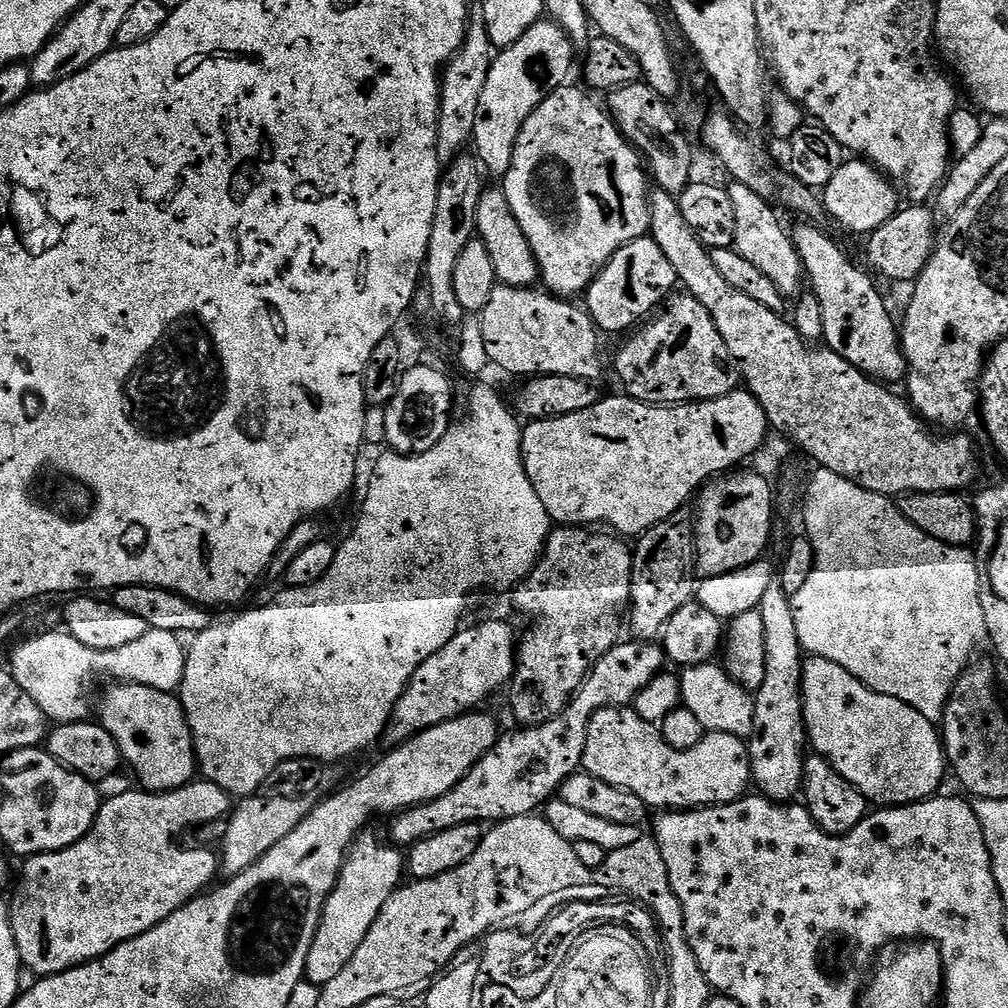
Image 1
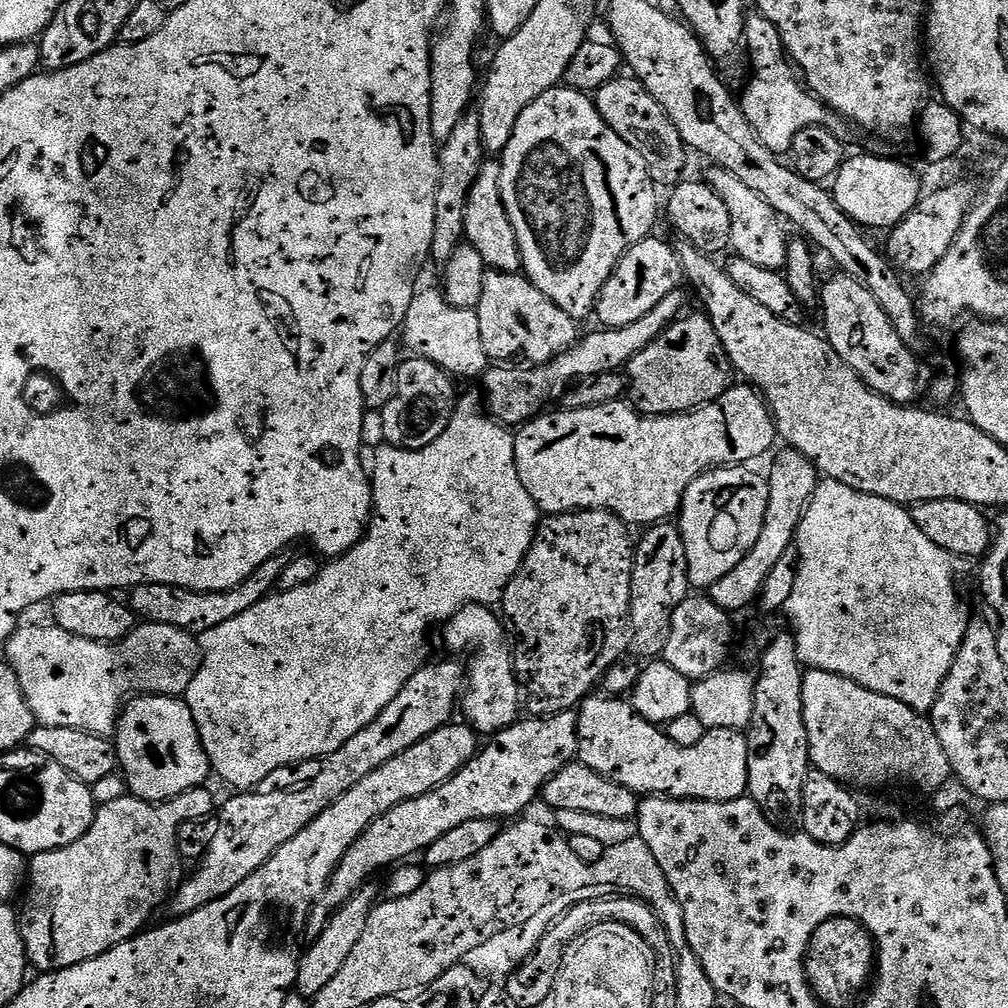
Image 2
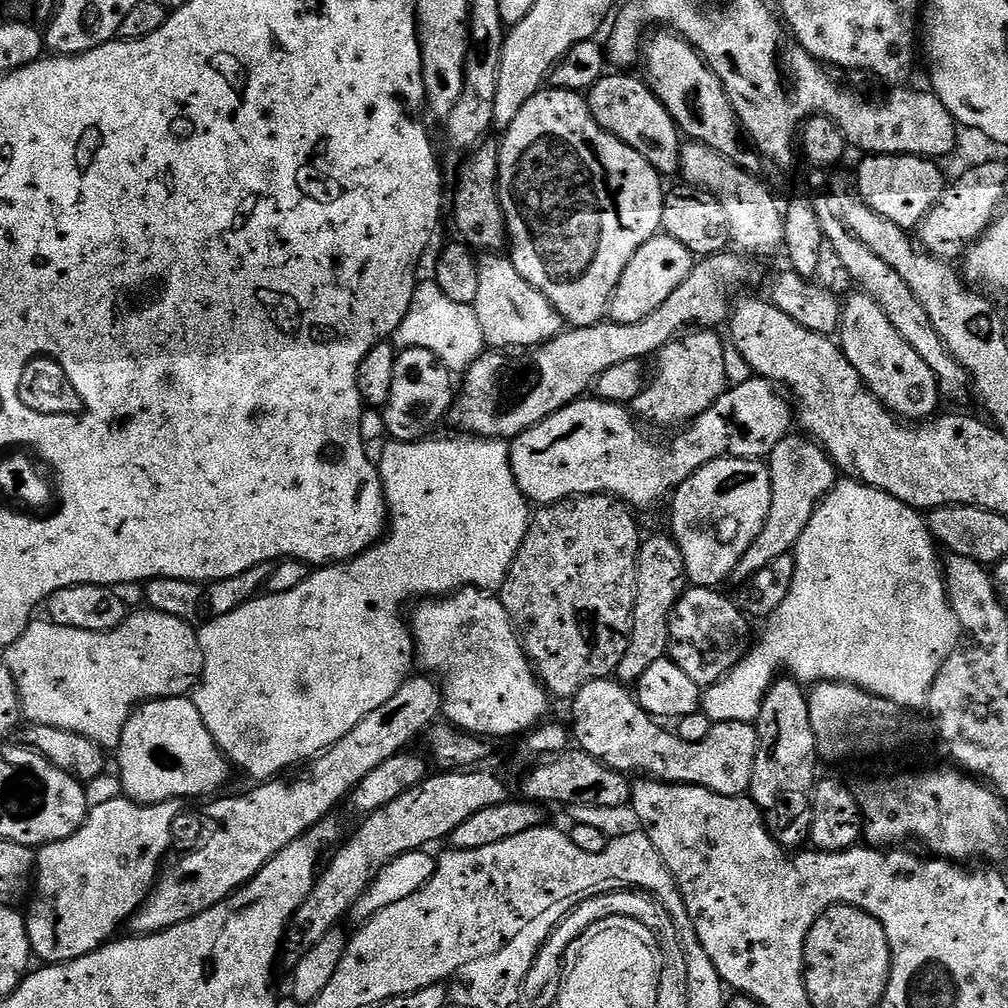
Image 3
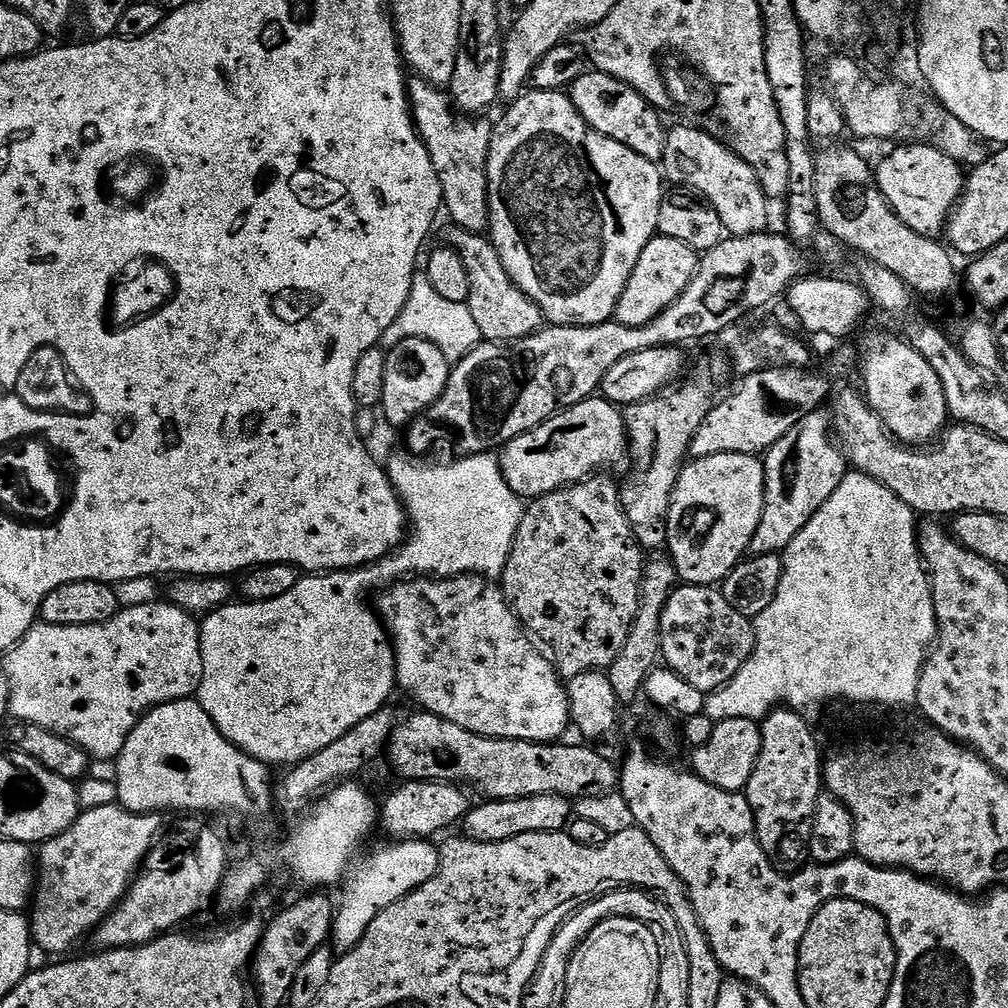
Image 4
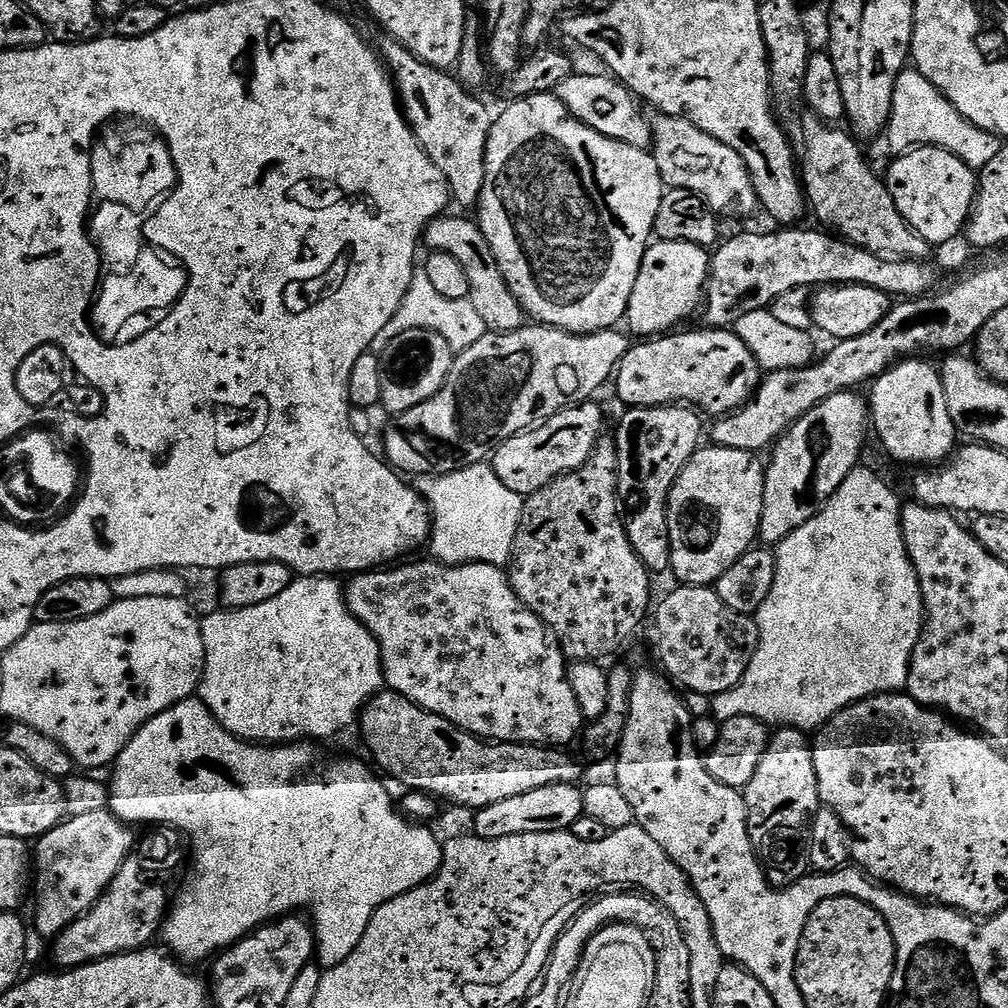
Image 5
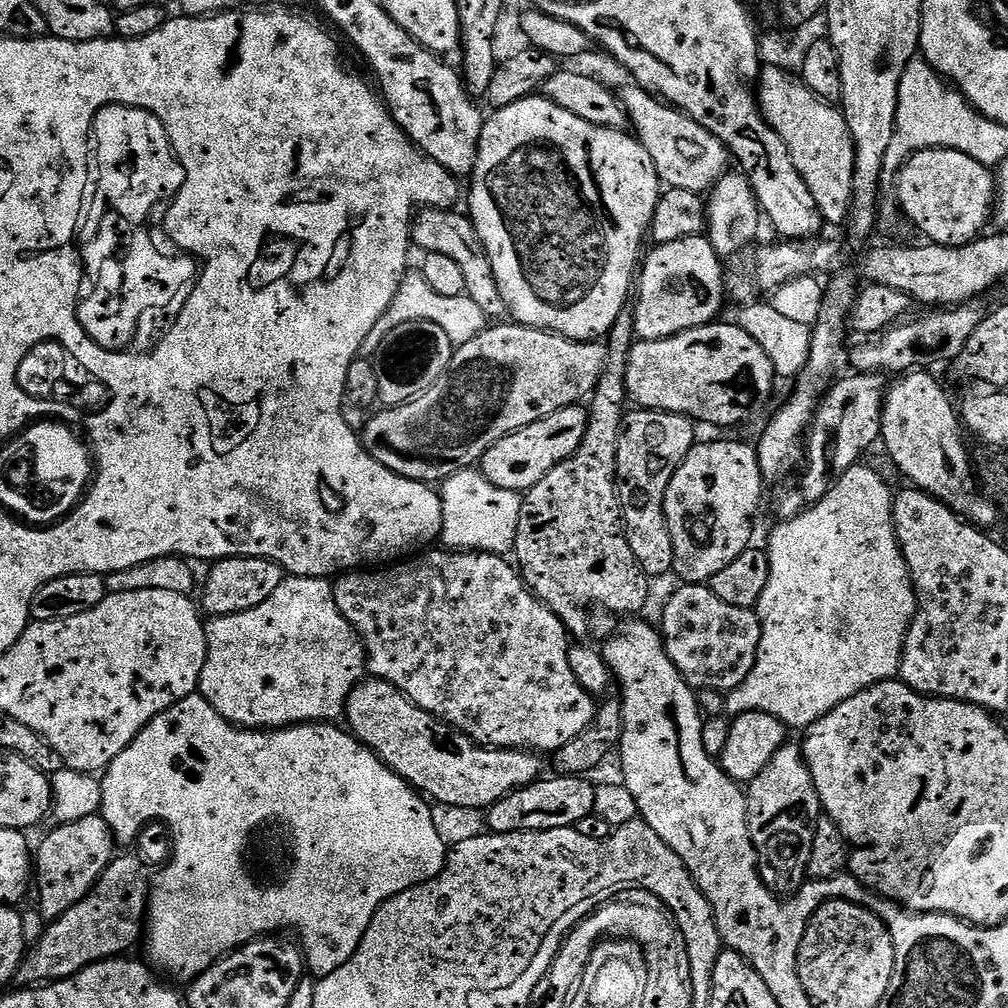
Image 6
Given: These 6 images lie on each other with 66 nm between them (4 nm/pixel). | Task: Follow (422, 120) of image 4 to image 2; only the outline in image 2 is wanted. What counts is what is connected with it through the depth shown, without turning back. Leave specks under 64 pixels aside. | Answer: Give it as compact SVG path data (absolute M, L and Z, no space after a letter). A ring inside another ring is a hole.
M485 159L480 168L480 173L466 204L464 239L470 246L474 246L474 250L478 250L478 254L482 254L482 262L486 262L491 271L515 273L521 271L518 238L514 234L514 226L510 226L510 218L506 214L506 206L502 202L499 159Z

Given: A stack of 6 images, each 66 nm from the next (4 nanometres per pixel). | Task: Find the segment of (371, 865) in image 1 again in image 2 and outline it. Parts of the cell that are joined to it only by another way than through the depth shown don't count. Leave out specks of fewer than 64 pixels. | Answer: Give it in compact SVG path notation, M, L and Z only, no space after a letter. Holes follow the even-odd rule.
M365 886L359 888L341 908L332 913L322 934L314 937L309 948L303 949L296 975L295 991L302 996L314 998L322 990L326 990L326 986L330 986L330 982L334 982L334 974L338 974L338 970L342 970L342 966L346 962L346 958L350 958L354 946L358 946L358 938L362 938L362 930L366 930L366 922L377 903L378 897L376 897L375 890L372 889L372 886Z

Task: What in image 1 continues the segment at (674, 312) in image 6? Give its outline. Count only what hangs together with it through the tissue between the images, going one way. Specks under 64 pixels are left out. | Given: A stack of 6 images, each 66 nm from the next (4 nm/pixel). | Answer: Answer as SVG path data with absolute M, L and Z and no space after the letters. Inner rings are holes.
M646 235L622 246L622 250L618 250L594 277L586 293L586 311L601 333L627 333L637 327L639 316L652 311L655 313L673 295L672 287L677 287L677 284L674 266L670 266L666 254L658 250L658 242L654 242L651 235Z

